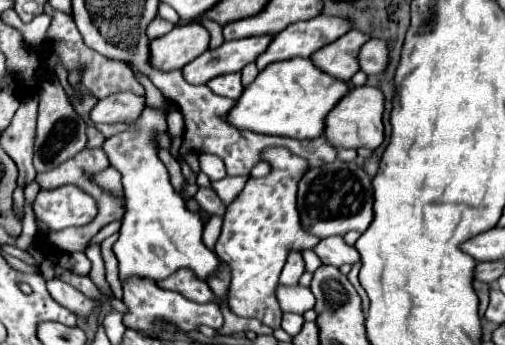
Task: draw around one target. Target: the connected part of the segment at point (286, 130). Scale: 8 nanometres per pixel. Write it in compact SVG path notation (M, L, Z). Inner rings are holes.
M290 58L266 66L258 78L242 92L238 104L230 110L230 124L258 134L318 138L326 128L326 114L350 92L344 80L338 80L312 64L310 58Z

